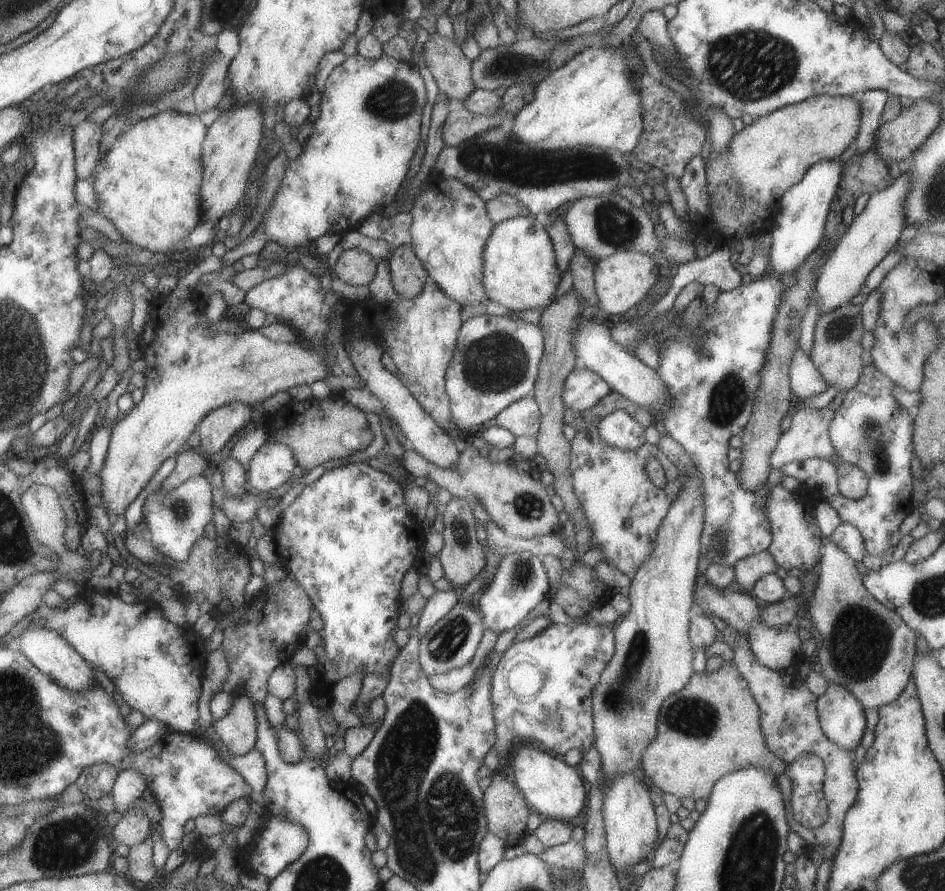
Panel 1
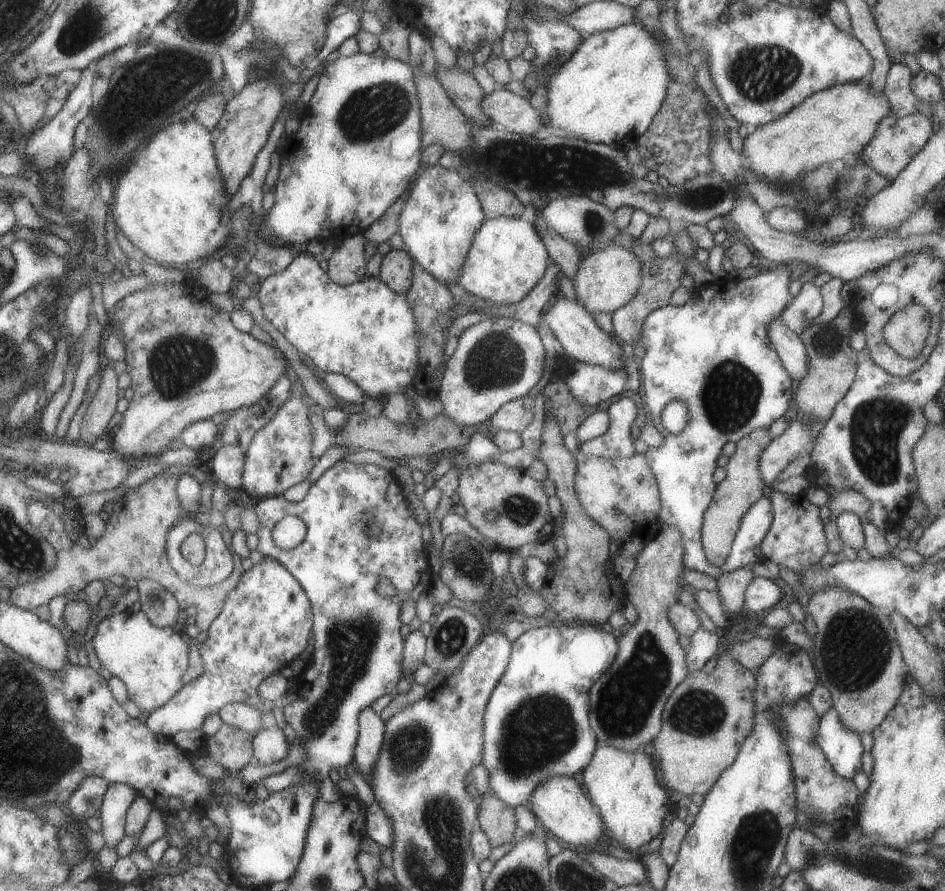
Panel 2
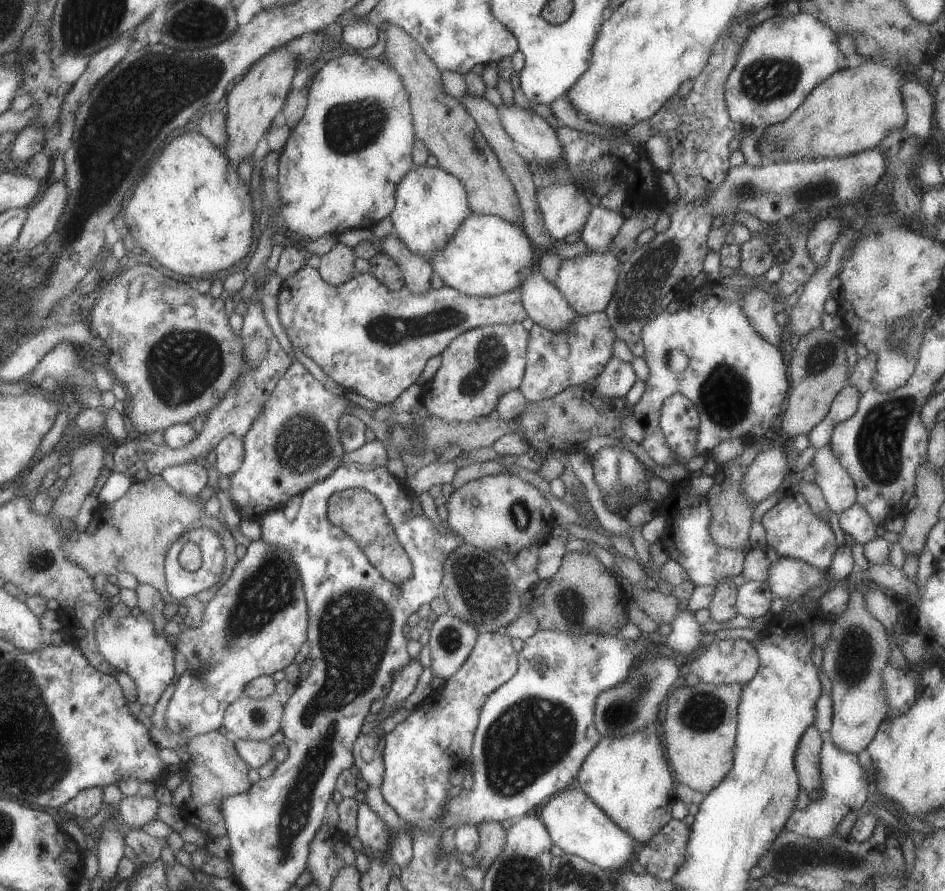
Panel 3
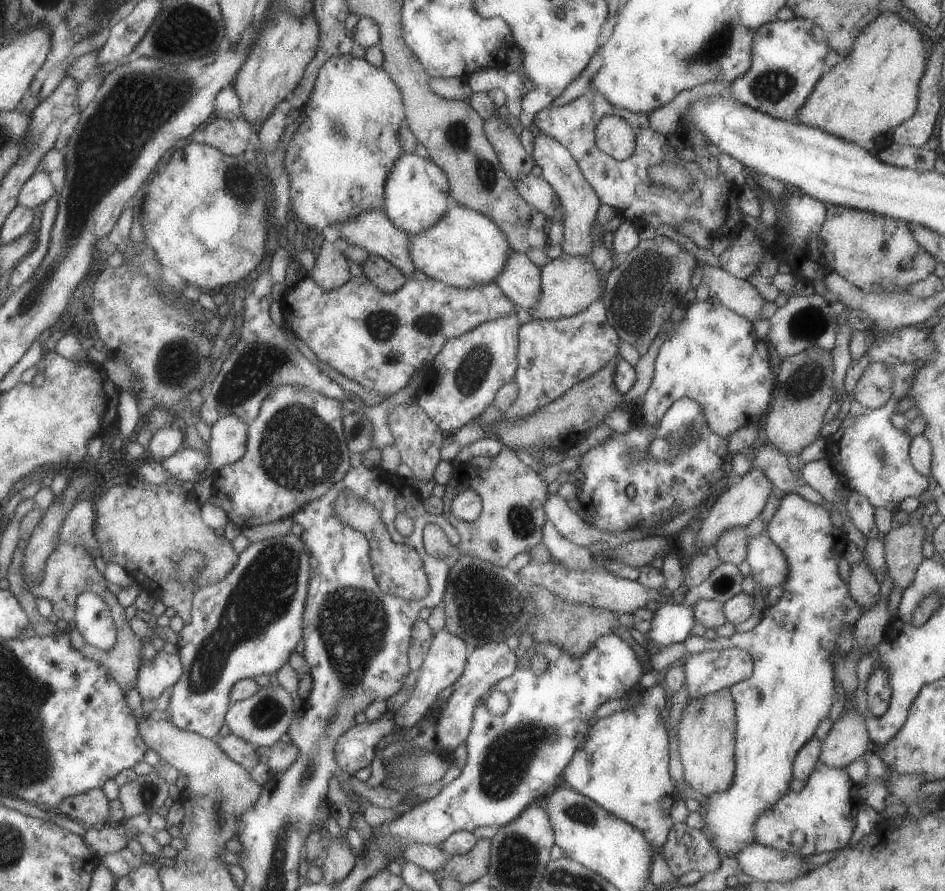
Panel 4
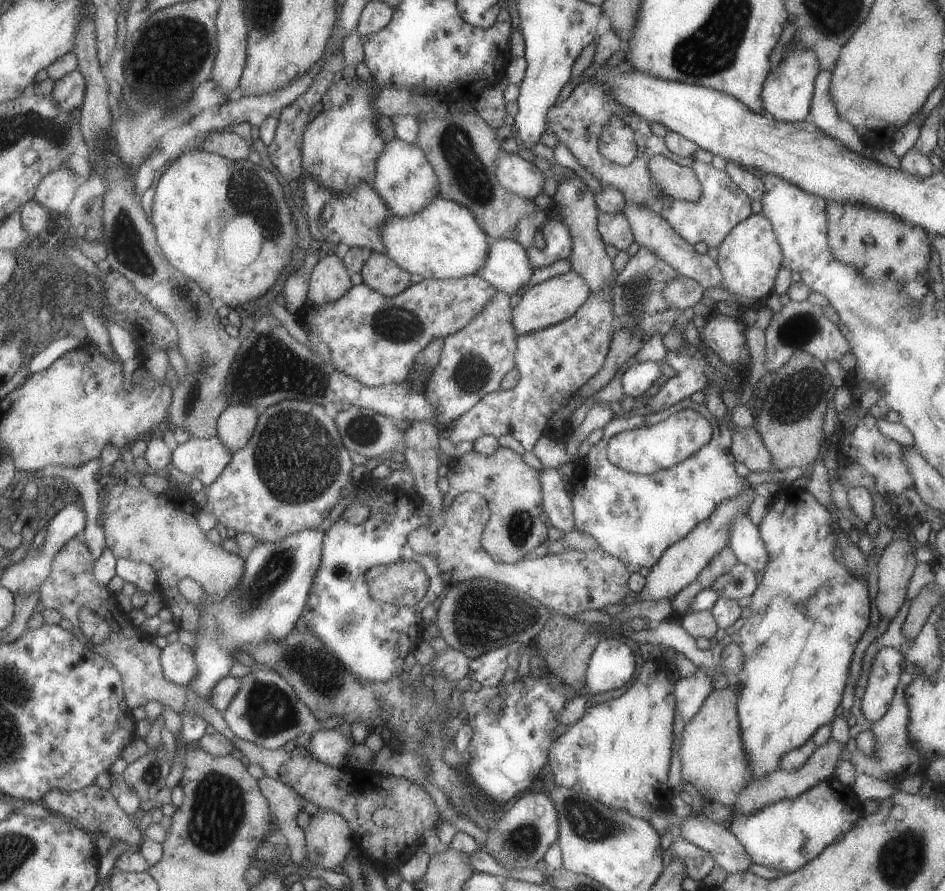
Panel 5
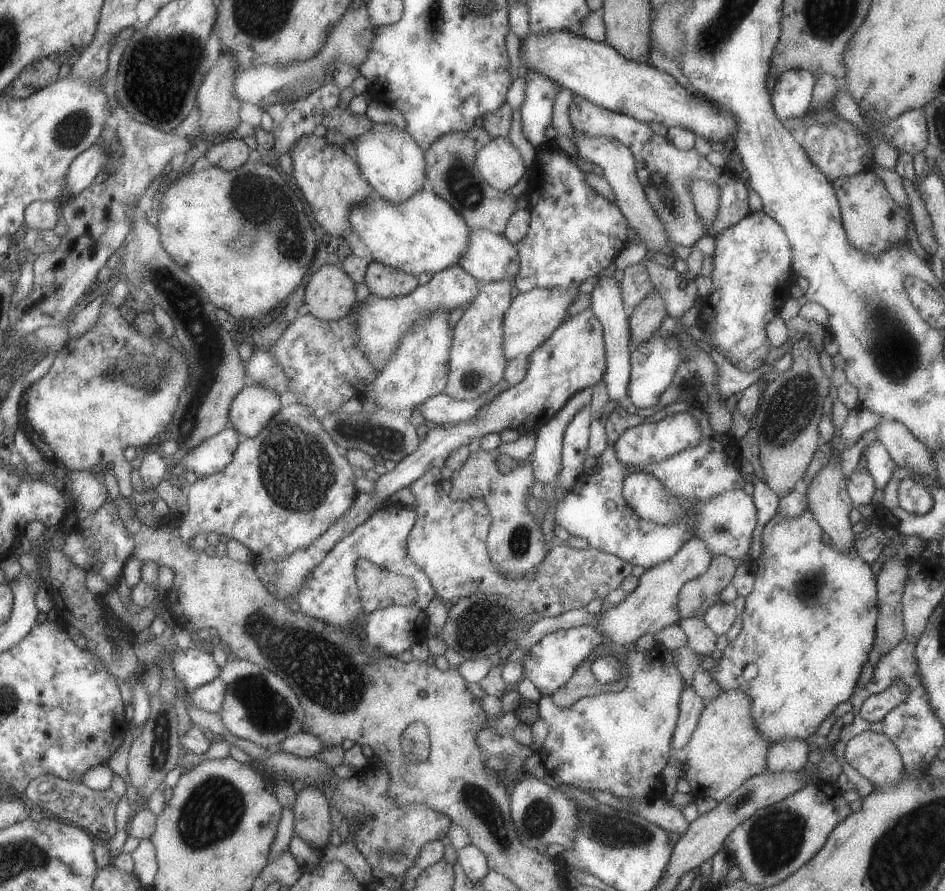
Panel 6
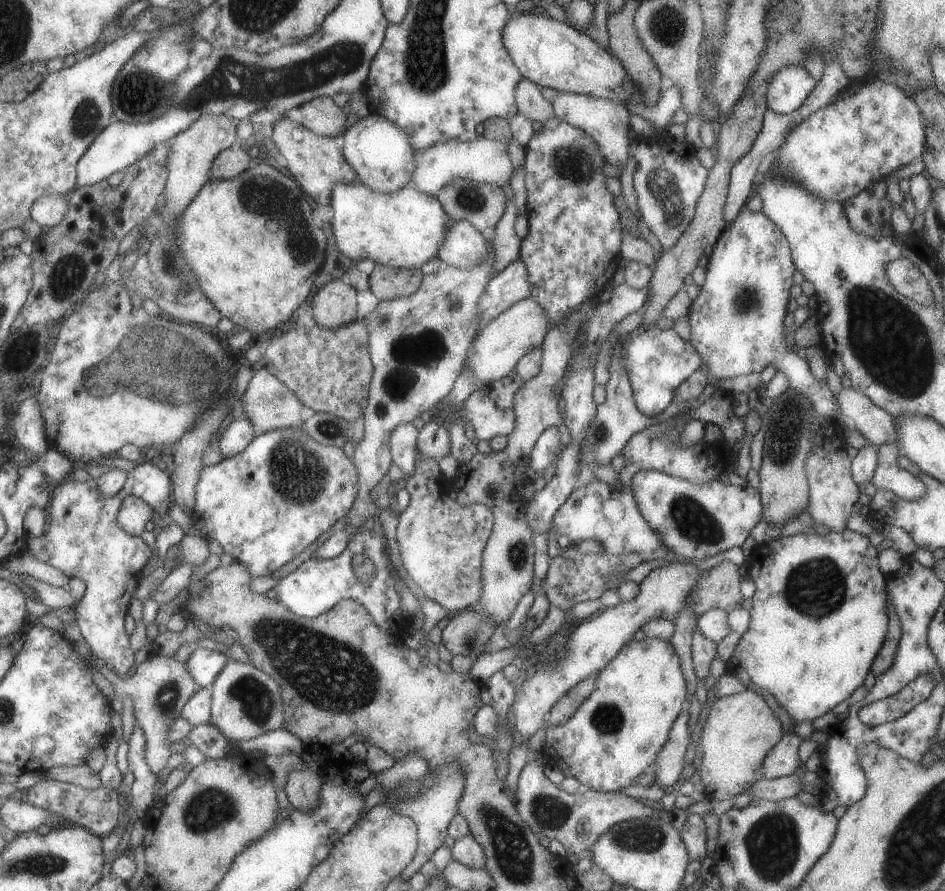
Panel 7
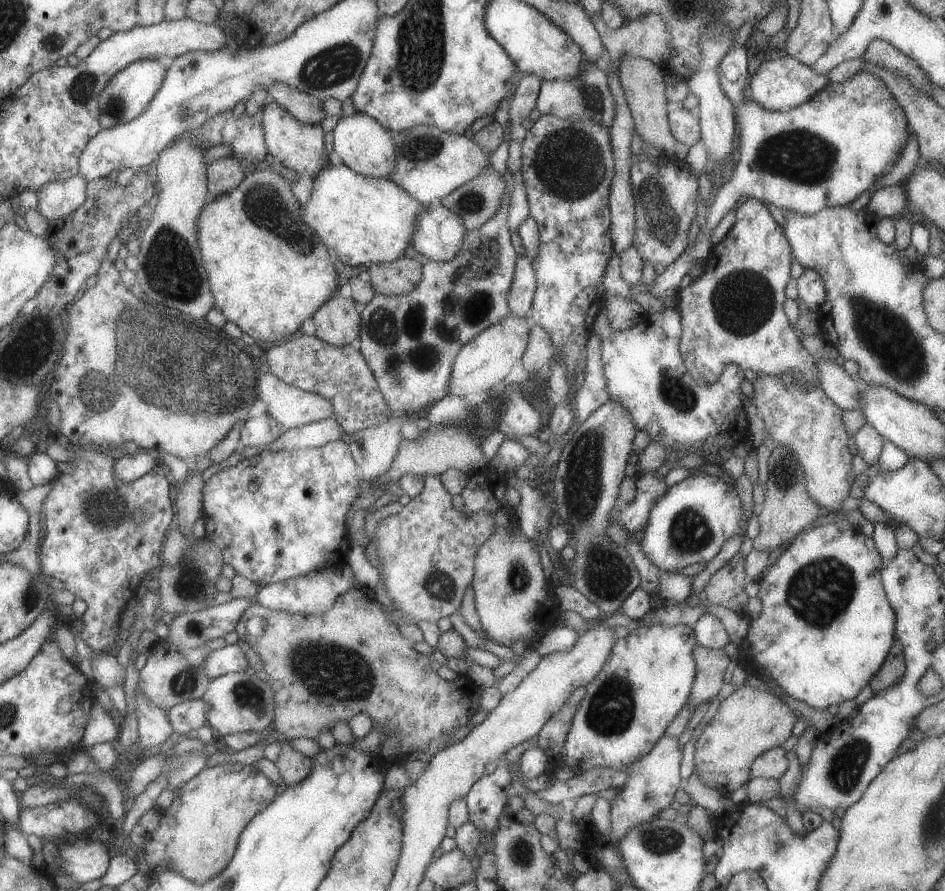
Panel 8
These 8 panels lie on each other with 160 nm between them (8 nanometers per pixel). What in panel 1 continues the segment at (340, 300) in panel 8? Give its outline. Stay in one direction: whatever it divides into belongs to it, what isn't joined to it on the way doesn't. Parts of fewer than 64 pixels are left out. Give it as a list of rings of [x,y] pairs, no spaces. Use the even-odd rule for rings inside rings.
[[[351,248],[341,251],[331,270],[345,284],[368,285],[376,275],[376,264],[377,262],[366,251]]]

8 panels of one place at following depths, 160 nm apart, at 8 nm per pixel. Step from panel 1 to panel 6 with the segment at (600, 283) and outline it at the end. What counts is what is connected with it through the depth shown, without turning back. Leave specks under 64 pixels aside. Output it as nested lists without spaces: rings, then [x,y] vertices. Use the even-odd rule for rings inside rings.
[[[534,288],[524,293],[515,292],[502,320],[502,351],[507,360],[527,356],[537,348],[567,317],[568,308],[577,294],[560,288]]]

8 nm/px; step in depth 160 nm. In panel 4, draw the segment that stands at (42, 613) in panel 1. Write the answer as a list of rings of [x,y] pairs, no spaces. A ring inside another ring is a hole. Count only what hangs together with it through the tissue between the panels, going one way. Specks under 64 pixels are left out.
[[[83,591],[76,596],[73,611],[73,624],[91,646],[102,651],[114,646],[116,628],[107,605],[99,596]],[[157,651],[151,662],[141,660],[136,676],[136,690],[143,700],[157,700],[159,693],[175,684],[181,676],[182,666],[177,654]]]

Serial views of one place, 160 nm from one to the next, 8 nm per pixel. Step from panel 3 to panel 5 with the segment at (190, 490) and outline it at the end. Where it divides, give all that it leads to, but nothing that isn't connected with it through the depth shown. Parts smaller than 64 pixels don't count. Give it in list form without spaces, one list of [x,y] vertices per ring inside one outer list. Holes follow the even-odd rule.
[[[217,436],[209,438],[191,437],[188,441],[172,446],[172,455],[170,456],[170,467],[197,478],[203,488],[209,486],[219,473],[225,468],[231,453],[219,442]]]

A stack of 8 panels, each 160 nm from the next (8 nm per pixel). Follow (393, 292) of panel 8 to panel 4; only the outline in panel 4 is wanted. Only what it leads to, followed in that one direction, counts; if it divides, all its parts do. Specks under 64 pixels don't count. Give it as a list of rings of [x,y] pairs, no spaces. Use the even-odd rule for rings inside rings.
[[[368,255],[364,260],[362,274],[384,293],[393,292],[406,283],[398,268],[377,255]]]

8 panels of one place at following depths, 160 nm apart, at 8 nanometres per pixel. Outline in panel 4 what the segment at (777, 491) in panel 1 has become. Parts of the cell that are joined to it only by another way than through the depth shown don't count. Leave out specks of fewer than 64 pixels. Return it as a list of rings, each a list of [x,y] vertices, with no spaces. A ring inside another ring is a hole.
[[[785,493],[765,529],[765,533],[775,546],[779,547],[788,564],[787,580],[781,585],[784,591],[779,601],[773,607],[766,607],[759,623],[749,631],[714,639],[689,635],[682,641],[687,655],[704,650],[737,647],[747,651],[752,658],[751,676],[728,688],[734,700],[736,720],[732,783],[726,789],[706,796],[697,810],[703,819],[704,827],[701,830],[719,860],[733,857],[738,849],[755,843],[755,821],[790,790],[788,786],[792,779],[792,764],[797,751],[814,735],[817,725],[828,716],[830,706],[835,701],[833,668],[829,657],[833,648],[837,647],[835,641],[839,628],[853,625],[863,610],[851,598],[848,585],[837,575],[837,562],[843,554],[847,540],[843,531],[836,530],[831,523],[829,518],[832,513],[829,507],[812,504],[800,493]]]

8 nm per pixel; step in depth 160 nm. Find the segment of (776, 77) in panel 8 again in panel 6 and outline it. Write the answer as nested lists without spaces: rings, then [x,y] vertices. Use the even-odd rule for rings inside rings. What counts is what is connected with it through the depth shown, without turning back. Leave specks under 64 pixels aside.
[[[789,69],[778,74],[770,101],[779,120],[797,119],[809,111],[815,79],[806,70]]]

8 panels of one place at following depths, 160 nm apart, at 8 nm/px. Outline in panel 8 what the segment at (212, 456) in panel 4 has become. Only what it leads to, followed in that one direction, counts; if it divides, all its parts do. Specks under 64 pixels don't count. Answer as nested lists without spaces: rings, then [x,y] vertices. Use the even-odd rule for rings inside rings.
[[[270,371],[258,372],[256,398],[265,404],[265,413],[283,430],[332,416],[330,402],[285,384]]]

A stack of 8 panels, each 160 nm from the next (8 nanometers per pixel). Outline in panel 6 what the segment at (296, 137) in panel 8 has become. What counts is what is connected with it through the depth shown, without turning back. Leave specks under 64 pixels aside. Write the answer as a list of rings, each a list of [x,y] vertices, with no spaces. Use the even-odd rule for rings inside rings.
[[[320,131],[299,139],[291,149],[289,158],[292,162],[291,174],[311,208],[317,227],[331,236],[338,237],[341,237],[343,232],[351,231],[348,212],[372,193],[372,188],[363,178],[355,160],[339,147],[327,144]]]

